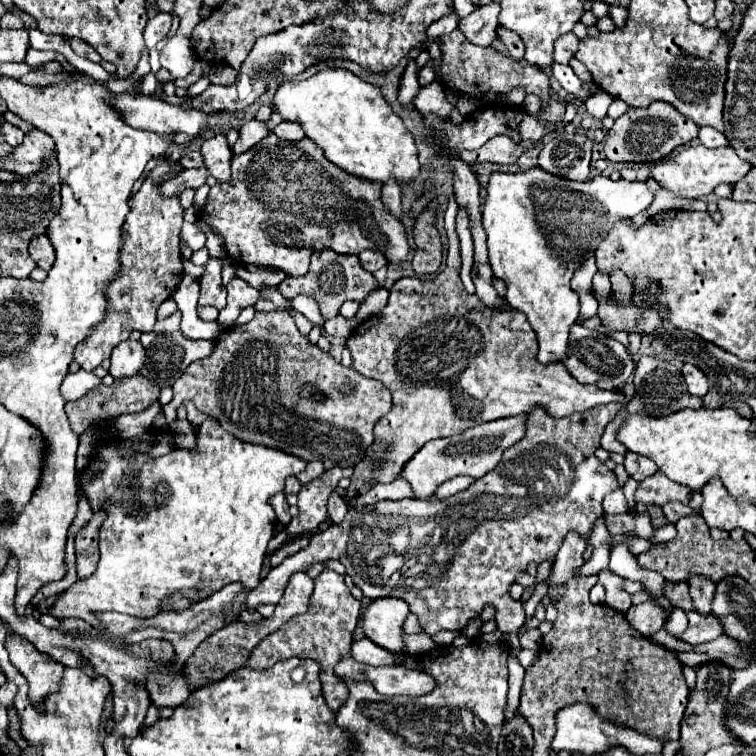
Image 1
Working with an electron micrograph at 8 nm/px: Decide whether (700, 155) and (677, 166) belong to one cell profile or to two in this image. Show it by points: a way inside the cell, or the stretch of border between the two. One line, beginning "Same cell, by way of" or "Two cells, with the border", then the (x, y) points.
Same cell, by way of (678, 169)

